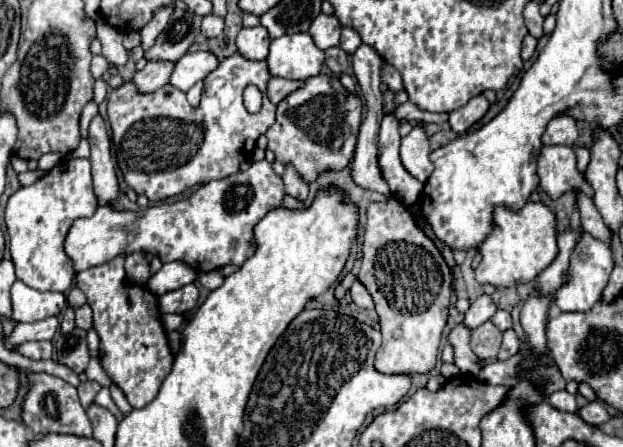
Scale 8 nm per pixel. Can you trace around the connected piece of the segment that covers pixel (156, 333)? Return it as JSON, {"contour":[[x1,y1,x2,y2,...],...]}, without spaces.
{"contour":[[118,255,112,261,80,271,76,285,86,295,86,303,94,313,94,329,100,337,100,363,108,377,124,391,128,403,134,409,146,407,160,389,160,383,172,371,174,357,160,321,158,297,146,287,128,281,124,271,126,255]]}

